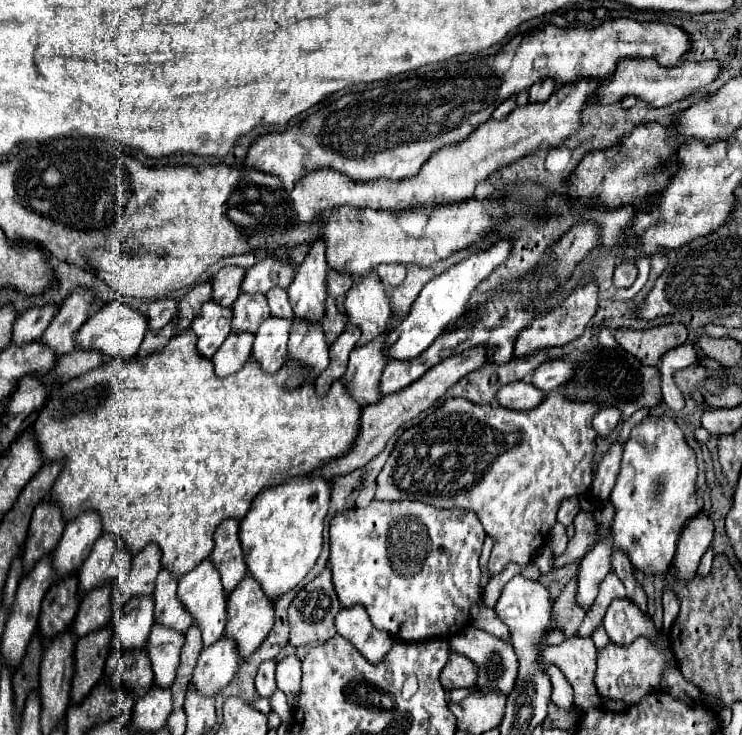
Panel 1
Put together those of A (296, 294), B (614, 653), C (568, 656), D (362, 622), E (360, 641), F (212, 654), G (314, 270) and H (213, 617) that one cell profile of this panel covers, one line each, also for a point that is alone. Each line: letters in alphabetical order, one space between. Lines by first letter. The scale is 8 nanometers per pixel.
A G
B
C
D E
F
H

